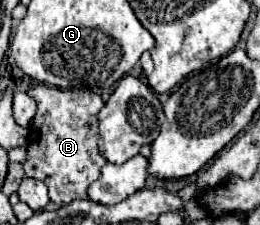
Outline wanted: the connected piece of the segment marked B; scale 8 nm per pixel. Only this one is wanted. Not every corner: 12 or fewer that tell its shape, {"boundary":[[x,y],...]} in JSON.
{"boundary":[[43,83],[25,175],[53,203],[85,199],[107,163],[97,149],[103,99]]}

